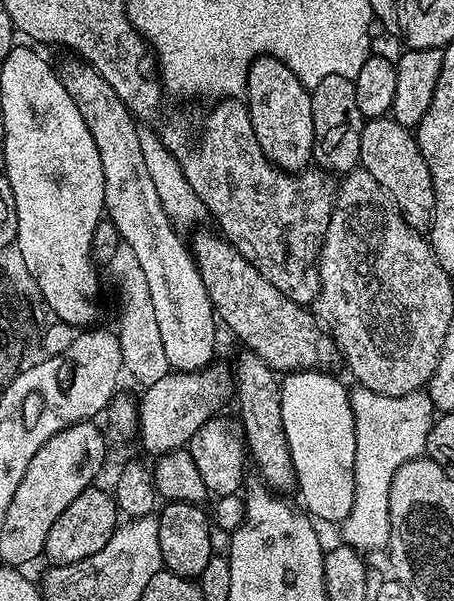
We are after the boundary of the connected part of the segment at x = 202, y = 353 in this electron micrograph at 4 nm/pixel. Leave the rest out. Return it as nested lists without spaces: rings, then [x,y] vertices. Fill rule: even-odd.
[[[72,59],[73,61],[65,61],[59,65],[61,74],[61,82],[63,87],[67,87],[67,95],[71,95],[71,99],[75,99],[75,107],[79,107],[79,115],[83,115],[83,123],[87,123],[87,131],[91,131],[91,139],[95,139],[95,147],[99,147],[99,163],[103,163],[103,195],[105,196],[105,213],[107,220],[115,223],[115,227],[119,231],[123,244],[131,247],[131,251],[135,251],[135,255],[139,258],[139,263],[143,267],[143,275],[147,275],[147,288],[151,291],[151,303],[155,307],[155,319],[159,322],[159,336],[163,338],[163,348],[167,354],[167,363],[170,370],[179,373],[194,373],[197,369],[204,369],[206,365],[214,360],[213,348],[217,345],[217,329],[219,330],[219,321],[213,312],[213,304],[207,295],[207,287],[203,287],[203,279],[197,270],[197,263],[193,260],[193,254],[190,246],[181,242],[178,228],[170,221],[169,217],[163,211],[163,203],[159,199],[159,191],[155,191],[155,183],[151,180],[151,175],[147,171],[147,163],[143,163],[143,147],[139,147],[139,135],[142,130],[139,128],[138,118],[133,116],[133,112],[123,103],[123,99],[119,99],[119,95],[115,95],[115,90],[111,88],[111,83],[107,83],[107,79],[103,79],[103,75],[99,75],[99,71],[95,71],[88,61],[80,59]]]

